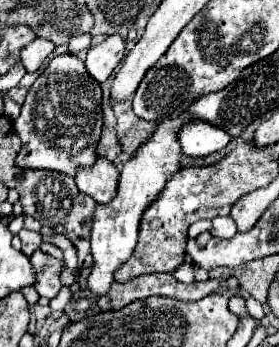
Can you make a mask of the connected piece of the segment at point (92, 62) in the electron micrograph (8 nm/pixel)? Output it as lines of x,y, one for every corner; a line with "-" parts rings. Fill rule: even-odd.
110,35
100,45
88,49
86,69
98,83
104,83
112,75
116,65
124,59
124,53
126,41
120,35

